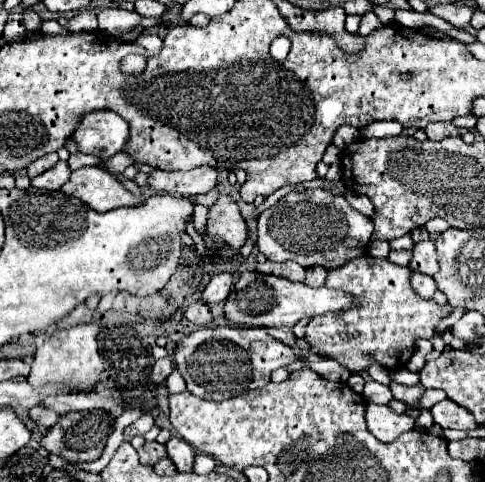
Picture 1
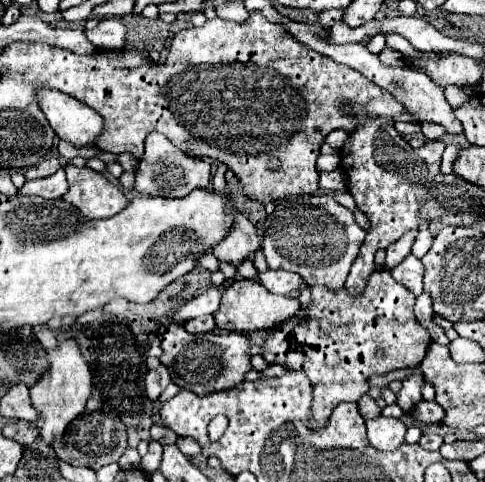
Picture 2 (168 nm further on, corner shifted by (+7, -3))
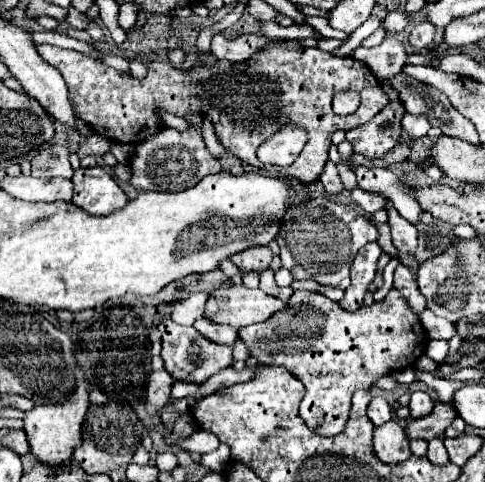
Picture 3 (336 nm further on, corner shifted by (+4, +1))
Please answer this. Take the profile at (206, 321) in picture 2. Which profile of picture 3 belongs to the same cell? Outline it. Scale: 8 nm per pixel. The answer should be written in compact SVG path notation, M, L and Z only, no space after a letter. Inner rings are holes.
M205 317L197 319L195 325L193 325L203 337L215 341L215 343L221 343L221 345L233 345L235 339L237 339L237 329L231 327L231 325L219 325L219 323L213 323Z

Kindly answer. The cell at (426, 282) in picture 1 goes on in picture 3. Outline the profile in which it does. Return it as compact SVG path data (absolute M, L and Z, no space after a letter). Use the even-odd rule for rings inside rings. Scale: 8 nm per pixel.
M427 307L423 309L423 313L419 315L419 319L421 319L421 323L423 323L429 339L445 339L445 341L449 341L457 333L457 329L455 329L455 325L451 321L437 317Z

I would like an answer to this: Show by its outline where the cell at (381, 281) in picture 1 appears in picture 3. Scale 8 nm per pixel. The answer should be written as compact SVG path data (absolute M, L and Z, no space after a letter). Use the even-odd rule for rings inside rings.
M395 287L383 301L361 305L357 311L345 311L337 301L331 301L329 297L315 291L295 291L287 301L287 309L275 313L263 323L243 327L239 331L239 337L245 341L251 355L257 357L261 365L281 365L305 383L307 393L301 401L301 417L313 433L323 437L331 437L343 431L349 417L351 395L355 391L371 389L381 377L411 367L427 347L427 333L417 313L409 307L407 299Z

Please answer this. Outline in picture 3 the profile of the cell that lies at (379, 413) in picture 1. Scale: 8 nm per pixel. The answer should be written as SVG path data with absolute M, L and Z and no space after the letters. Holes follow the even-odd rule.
M387 421L379 427L375 427L373 433L373 445L375 445L375 455L383 463L399 463L405 461L411 451L409 451L409 439L405 435L405 429L399 421Z

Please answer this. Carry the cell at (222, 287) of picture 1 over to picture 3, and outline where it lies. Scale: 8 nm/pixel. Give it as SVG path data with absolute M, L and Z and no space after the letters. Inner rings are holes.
M193 293L187 299L175 303L175 309L171 313L171 319L179 325L193 325L195 319L203 315L205 303L209 299L209 293Z

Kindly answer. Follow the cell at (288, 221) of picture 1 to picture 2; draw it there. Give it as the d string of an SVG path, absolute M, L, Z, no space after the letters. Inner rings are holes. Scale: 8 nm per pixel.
M300 195L280 201L266 217L262 251L270 269L294 271L310 287L324 285L336 291L342 289L364 237L366 231L358 227L354 213L340 205L332 195Z

